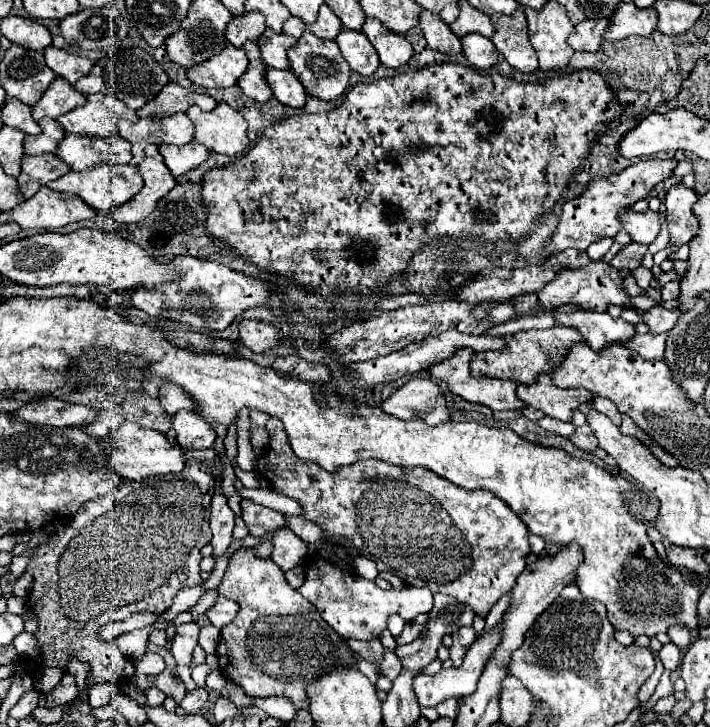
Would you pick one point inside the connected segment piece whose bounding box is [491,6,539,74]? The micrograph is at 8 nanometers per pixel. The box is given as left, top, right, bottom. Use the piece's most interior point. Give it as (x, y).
(510, 37)

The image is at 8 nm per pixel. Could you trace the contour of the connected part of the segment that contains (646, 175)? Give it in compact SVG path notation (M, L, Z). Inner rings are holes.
M643 160L639 164L633 164L629 168L625 168L619 174L613 174L609 178L593 178L587 186L587 190L575 198L575 200L567 200L563 204L563 214L561 214L561 222L557 226L557 232L551 238L551 244L545 246L543 256L563 252L567 248L575 248L579 252L585 252L589 248L591 242L601 240L605 236L615 236L621 230L621 222L619 222L619 212L623 208L633 206L637 200L647 198L655 186L663 180L667 180L669 176L673 176L673 170L677 168L677 160Z

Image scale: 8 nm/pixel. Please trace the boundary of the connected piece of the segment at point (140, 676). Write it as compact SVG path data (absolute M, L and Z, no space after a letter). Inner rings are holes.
M146 652L145 656L137 662L135 666L135 682L141 688L149 688L151 682L147 680L147 676L155 676L165 669L165 662L161 656L153 652Z

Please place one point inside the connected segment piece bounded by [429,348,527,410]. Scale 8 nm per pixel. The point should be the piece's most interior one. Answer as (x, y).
(497, 394)

